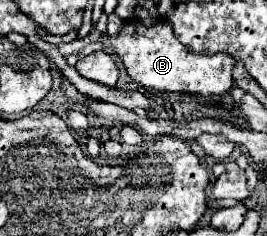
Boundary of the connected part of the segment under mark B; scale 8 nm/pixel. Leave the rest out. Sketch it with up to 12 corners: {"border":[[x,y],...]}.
{"border":[[159,18],[111,38],[133,82],[225,94],[235,60],[197,56]]}

